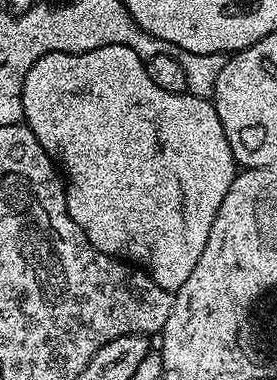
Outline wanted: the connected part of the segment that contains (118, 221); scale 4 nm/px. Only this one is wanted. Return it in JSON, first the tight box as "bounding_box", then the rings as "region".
{"bounding_box":[23,45,237,291],"region":[[[106,45],[88,53],[47,53],[41,59],[37,59],[37,63],[33,63],[33,67],[25,75],[23,116],[25,124],[31,128],[33,135],[37,135],[41,147],[45,147],[47,154],[57,162],[65,178],[69,215],[73,223],[77,223],[77,227],[85,231],[89,243],[93,243],[97,251],[107,253],[110,257],[130,258],[132,262],[138,263],[151,274],[151,278],[161,288],[168,291],[180,289],[185,279],[193,275],[193,267],[197,267],[197,259],[201,259],[201,251],[205,251],[205,243],[209,239],[213,219],[237,172],[235,157],[231,154],[231,148],[225,139],[225,131],[221,127],[221,119],[217,115],[214,104],[202,97],[194,97],[189,92],[161,91],[161,87],[157,87],[157,83],[149,79],[146,60],[140,53],[133,51],[133,47]]]}

